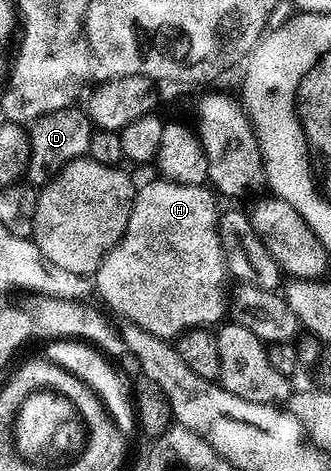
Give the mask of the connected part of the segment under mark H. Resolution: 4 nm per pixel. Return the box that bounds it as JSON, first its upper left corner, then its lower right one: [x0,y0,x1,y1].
[94,179,226,339]

